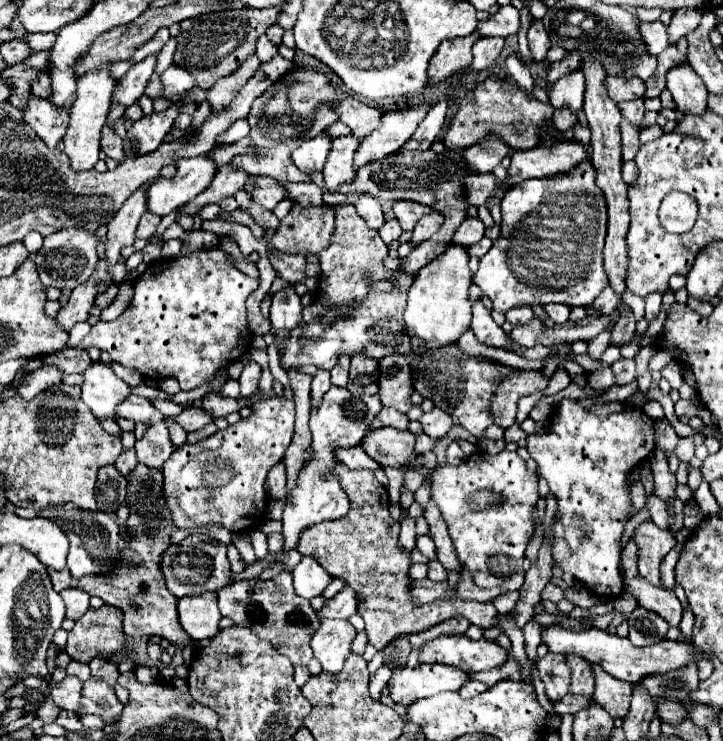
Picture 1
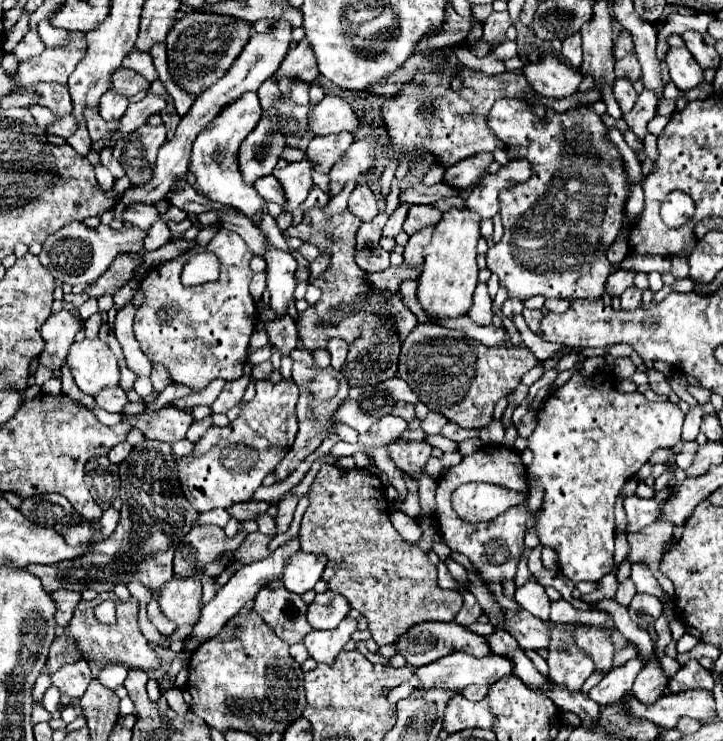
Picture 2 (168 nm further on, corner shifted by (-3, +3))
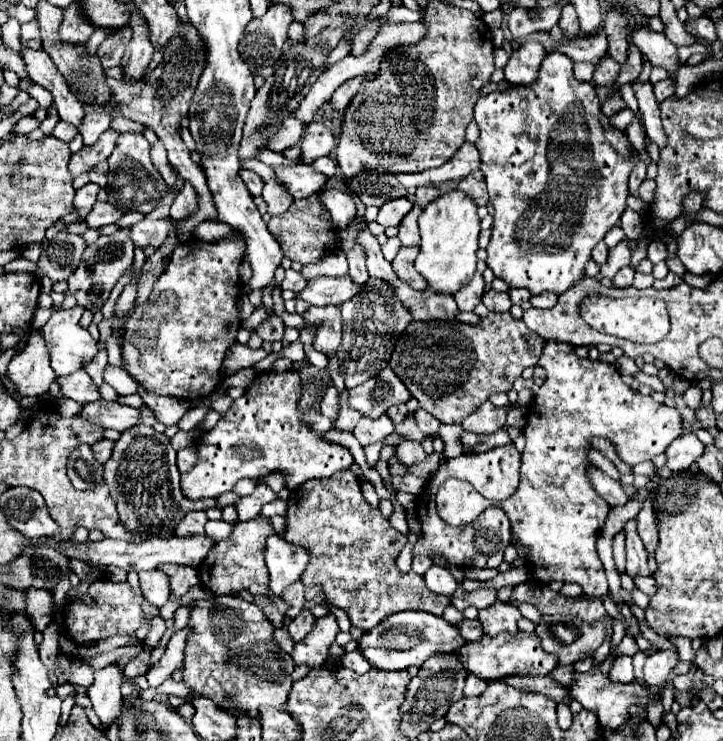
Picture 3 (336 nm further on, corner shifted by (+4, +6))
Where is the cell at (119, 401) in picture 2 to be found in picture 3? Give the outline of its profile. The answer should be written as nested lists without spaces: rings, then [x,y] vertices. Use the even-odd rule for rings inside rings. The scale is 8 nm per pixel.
[[[80,369],[80,373],[72,373],[72,377],[58,377],[58,383],[62,387],[64,397],[74,399],[78,403],[92,403],[100,399],[100,391],[98,387],[92,383],[90,375]]]

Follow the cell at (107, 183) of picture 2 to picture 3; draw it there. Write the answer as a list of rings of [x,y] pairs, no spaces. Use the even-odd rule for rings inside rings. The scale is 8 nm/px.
[[[86,183],[82,189],[76,191],[74,207],[76,207],[76,211],[78,211],[82,217],[86,217],[88,211],[92,209],[92,205],[96,203],[98,191],[100,191],[100,185],[96,185],[96,183]]]

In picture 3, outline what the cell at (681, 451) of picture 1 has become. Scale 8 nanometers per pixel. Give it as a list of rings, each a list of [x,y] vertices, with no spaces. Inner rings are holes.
[[[690,385],[686,391],[684,391],[684,401],[686,401],[686,405],[692,409],[692,411],[696,411],[698,407],[700,407],[700,395],[702,395],[702,391],[696,387],[696,385]]]

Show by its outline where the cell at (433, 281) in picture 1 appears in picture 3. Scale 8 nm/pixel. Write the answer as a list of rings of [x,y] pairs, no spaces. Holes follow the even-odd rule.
[[[460,191],[440,195],[428,203],[418,219],[422,243],[416,257],[416,271],[428,281],[428,287],[442,295],[454,295],[466,287],[476,271],[476,251],[480,235],[480,219],[476,215],[476,205],[470,197]]]

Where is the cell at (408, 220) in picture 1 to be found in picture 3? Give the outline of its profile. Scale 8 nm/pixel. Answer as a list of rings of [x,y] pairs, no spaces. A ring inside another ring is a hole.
[[[414,207],[400,223],[400,233],[398,239],[402,241],[402,245],[420,245],[420,229],[418,229],[418,215],[422,213],[422,209]]]

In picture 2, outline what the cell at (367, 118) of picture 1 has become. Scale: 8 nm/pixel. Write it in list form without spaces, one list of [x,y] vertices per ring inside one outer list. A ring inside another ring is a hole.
[[[325,96],[325,98],[313,108],[313,112],[309,114],[309,132],[311,132],[313,136],[337,134],[337,132],[343,132],[343,130],[353,132],[353,130],[357,130],[357,128],[359,128],[359,120],[357,120],[353,108],[351,108],[343,98],[339,98],[339,96]]]

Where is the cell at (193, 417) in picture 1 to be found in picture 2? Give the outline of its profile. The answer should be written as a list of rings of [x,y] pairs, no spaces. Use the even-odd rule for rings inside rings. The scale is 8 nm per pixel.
[[[161,408],[157,412],[141,412],[137,416],[123,414],[123,420],[133,428],[139,428],[147,438],[169,444],[183,440],[187,428],[193,424],[191,414],[177,408]]]

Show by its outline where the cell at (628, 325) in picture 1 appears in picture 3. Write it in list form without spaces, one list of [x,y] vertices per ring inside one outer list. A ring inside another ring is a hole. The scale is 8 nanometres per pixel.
[[[624,267],[624,269],[620,269],[620,273],[616,273],[616,277],[614,277],[614,287],[630,287],[632,285],[632,281],[634,281],[634,271],[632,271],[632,267]]]

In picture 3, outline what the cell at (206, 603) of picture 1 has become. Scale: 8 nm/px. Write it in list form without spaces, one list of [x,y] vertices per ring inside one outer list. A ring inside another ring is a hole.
[[[158,569],[148,571],[148,573],[140,573],[140,587],[142,587],[144,597],[156,607],[162,607],[170,597],[168,575]]]

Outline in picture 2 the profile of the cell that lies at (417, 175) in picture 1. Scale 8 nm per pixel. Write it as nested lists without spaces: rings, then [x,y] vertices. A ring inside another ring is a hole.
[[[397,266],[397,268],[383,270],[383,272],[367,274],[367,280],[371,282],[373,288],[379,288],[379,292],[397,292],[397,286],[399,286],[401,280],[407,280],[407,278],[417,280],[419,274],[421,274],[421,272],[417,272],[415,268],[403,268],[403,266]]]

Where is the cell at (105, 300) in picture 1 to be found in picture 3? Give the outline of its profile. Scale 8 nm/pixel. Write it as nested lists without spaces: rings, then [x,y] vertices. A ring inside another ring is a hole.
[[[84,307],[54,311],[50,321],[40,329],[50,349],[50,363],[58,377],[84,369],[98,353],[98,341],[80,327]]]

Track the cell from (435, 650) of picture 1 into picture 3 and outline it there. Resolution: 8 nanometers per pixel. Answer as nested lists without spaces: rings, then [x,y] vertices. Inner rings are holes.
[[[400,611],[394,613],[392,617],[386,617],[380,625],[376,625],[376,629],[364,633],[358,643],[362,655],[372,663],[372,667],[398,671],[398,669],[408,669],[410,665],[420,667],[426,659],[434,655],[452,653],[460,649],[466,643],[466,639],[444,617],[436,617],[426,611]]]

